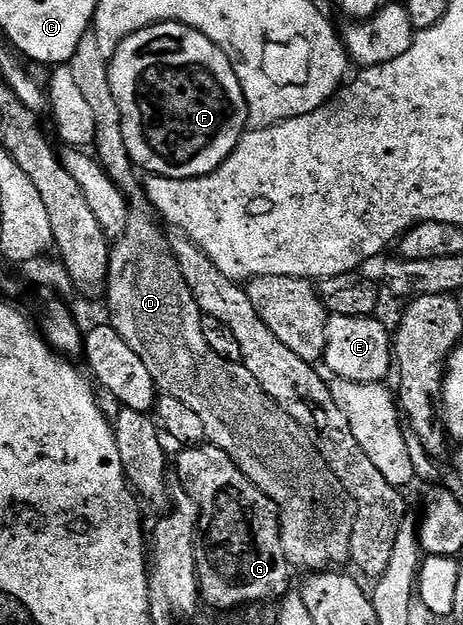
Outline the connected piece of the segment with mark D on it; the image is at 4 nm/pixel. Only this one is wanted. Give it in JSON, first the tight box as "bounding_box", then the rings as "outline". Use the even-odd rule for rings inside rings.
{"bounding_box":[70,32,353,572],"outline":[[[94,32],[82,36],[70,65],[75,83],[94,115],[94,157],[128,200],[126,232],[115,239],[108,265],[106,303],[112,317],[110,324],[138,352],[138,360],[154,376],[157,391],[182,400],[182,404],[198,412],[205,439],[222,448],[276,505],[289,567],[308,570],[304,572],[332,572],[347,567],[353,515],[346,488],[322,460],[318,448],[310,444],[310,436],[302,432],[286,408],[266,396],[262,384],[250,376],[244,363],[226,360],[206,344],[200,309],[182,276],[169,235],[164,235],[165,227],[153,213],[142,182],[136,179],[138,170],[128,154],[126,136],[122,136],[122,116],[110,84],[110,60],[102,56]]]}

